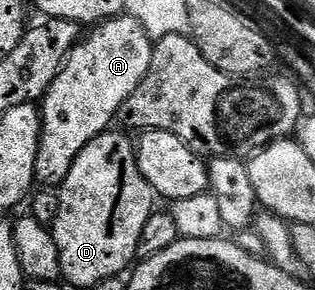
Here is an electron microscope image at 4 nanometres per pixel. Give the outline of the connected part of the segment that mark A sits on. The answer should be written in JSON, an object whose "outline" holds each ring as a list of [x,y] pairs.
{"outline":[[[131,16],[112,18],[98,24],[77,43],[77,47],[67,56],[59,76],[55,76],[51,88],[47,88],[45,97],[39,103],[41,139],[39,156],[35,156],[35,183],[38,187],[51,191],[60,188],[67,180],[67,172],[71,172],[71,164],[75,164],[75,156],[79,156],[79,152],[83,152],[83,148],[87,148],[91,140],[106,133],[112,127],[109,125],[114,125],[127,96],[131,96],[131,92],[139,88],[143,76],[147,76],[151,68],[154,45],[154,39],[149,37],[145,25]]]}

